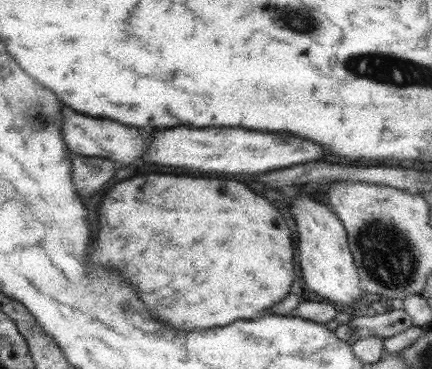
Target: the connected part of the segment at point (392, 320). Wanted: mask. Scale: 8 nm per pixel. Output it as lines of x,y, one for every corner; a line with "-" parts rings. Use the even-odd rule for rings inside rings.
391,308
390,311
374,315
352,316
348,325
352,328
352,334
358,335
361,339
369,336
390,338
414,326
414,323
404,309

